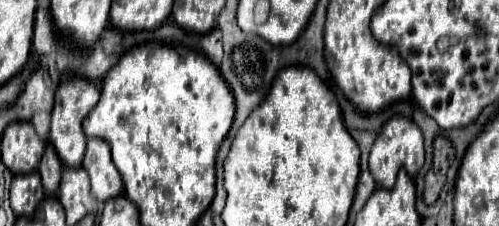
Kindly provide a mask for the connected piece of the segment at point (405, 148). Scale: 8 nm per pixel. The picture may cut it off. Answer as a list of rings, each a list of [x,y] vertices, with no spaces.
[[[397,115],[397,117],[389,119],[383,125],[381,133],[377,135],[373,149],[371,149],[371,155],[369,155],[369,169],[371,169],[371,175],[375,177],[379,187],[391,189],[399,167],[405,167],[405,171],[413,177],[421,169],[423,161],[425,161],[425,145],[423,145],[423,135],[421,135],[419,127],[411,119]]]

